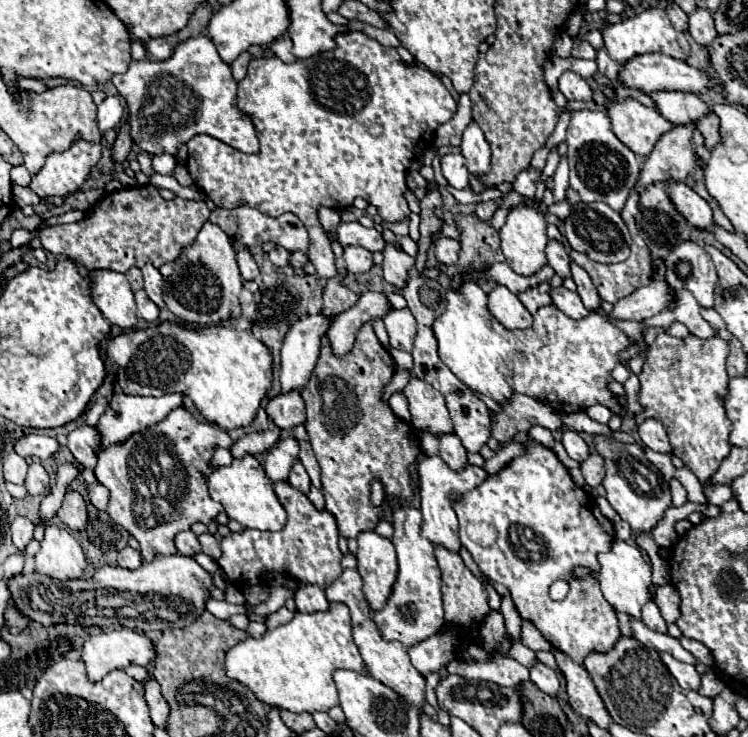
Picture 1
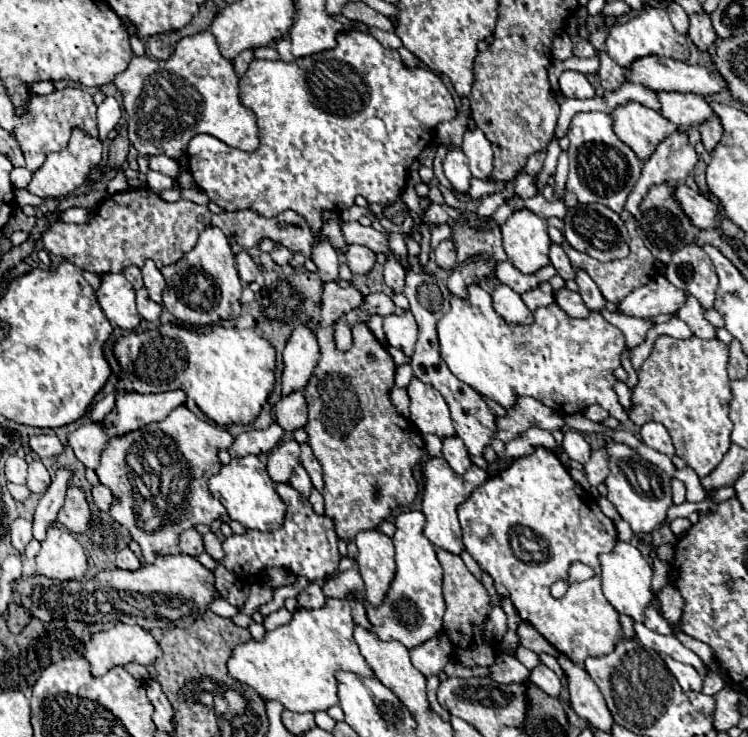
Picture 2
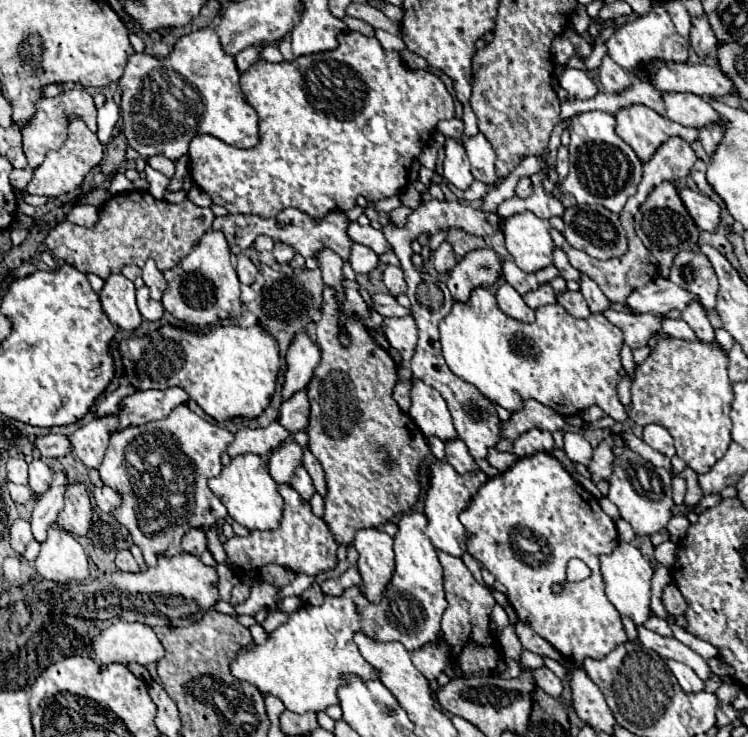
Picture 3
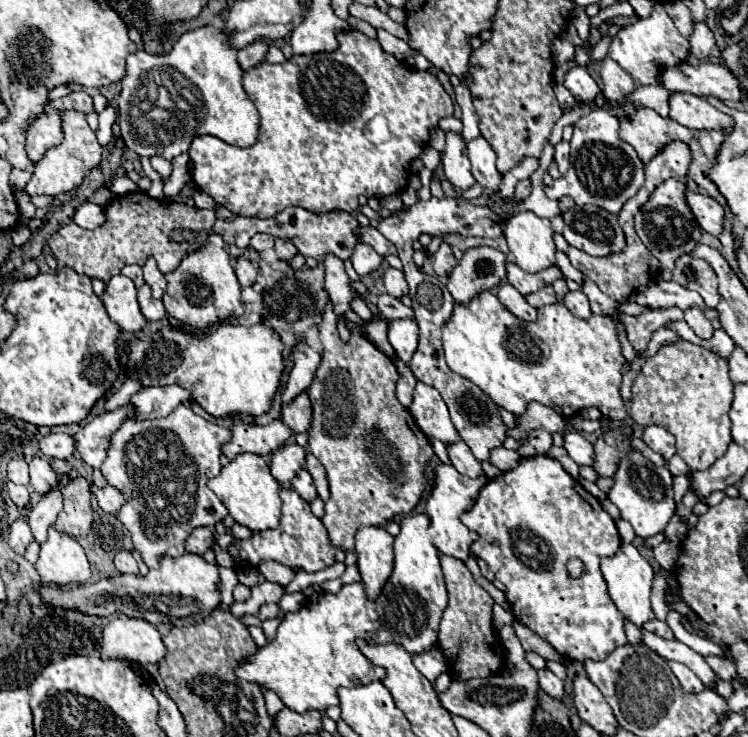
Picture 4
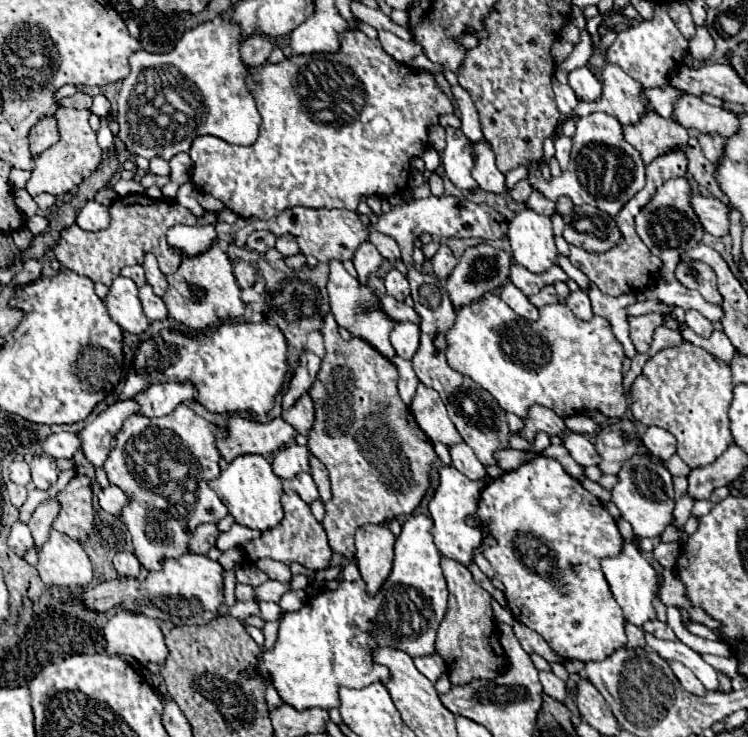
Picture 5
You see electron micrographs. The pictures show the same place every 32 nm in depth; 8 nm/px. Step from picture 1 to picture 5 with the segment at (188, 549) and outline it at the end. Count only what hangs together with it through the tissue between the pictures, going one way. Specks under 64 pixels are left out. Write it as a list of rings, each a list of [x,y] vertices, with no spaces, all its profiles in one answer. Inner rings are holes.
[[[202,524],[196,528],[192,542],[190,542],[190,552],[194,554],[206,554],[210,548],[216,546],[216,538],[218,538],[218,526],[216,524]]]

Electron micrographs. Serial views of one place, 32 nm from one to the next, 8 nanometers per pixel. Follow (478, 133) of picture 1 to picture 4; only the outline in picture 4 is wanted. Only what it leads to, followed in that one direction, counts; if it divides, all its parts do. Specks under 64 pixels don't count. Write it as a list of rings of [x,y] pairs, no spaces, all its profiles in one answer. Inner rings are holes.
[[[482,136],[466,144],[470,152],[470,162],[472,162],[472,176],[476,178],[476,182],[486,190],[500,190],[502,174],[496,170],[496,164],[494,164],[496,154],[490,148],[490,144]]]

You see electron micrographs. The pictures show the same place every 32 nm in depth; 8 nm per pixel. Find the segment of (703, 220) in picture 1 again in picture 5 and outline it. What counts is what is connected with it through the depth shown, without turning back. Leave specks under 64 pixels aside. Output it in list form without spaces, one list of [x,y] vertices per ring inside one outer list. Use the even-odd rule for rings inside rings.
[[[694,194],[692,206],[694,206],[694,210],[696,210],[706,232],[710,232],[716,238],[726,236],[730,232],[730,222],[728,222],[730,210],[724,202],[720,202],[718,198],[712,198],[712,196]]]

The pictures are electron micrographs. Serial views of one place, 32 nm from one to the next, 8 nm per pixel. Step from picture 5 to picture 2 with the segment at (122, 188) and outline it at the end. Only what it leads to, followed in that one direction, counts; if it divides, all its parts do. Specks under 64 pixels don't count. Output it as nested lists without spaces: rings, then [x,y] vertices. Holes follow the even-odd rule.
[[[118,171],[115,177],[109,181],[107,185],[107,191],[110,195],[118,192],[129,190],[131,187],[126,181],[126,177],[123,171]]]

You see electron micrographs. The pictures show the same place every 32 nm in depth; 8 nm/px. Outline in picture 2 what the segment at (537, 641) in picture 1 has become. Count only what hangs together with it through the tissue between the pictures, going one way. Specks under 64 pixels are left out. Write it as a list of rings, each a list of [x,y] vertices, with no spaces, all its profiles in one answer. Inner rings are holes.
[[[520,622],[516,634],[518,634],[520,644],[522,644],[524,648],[528,648],[528,650],[532,650],[532,652],[536,652],[536,654],[546,652],[546,654],[552,654],[554,658],[560,656],[560,652],[558,652],[546,638],[542,638],[542,636],[534,630],[532,624],[528,624],[528,622]]]

